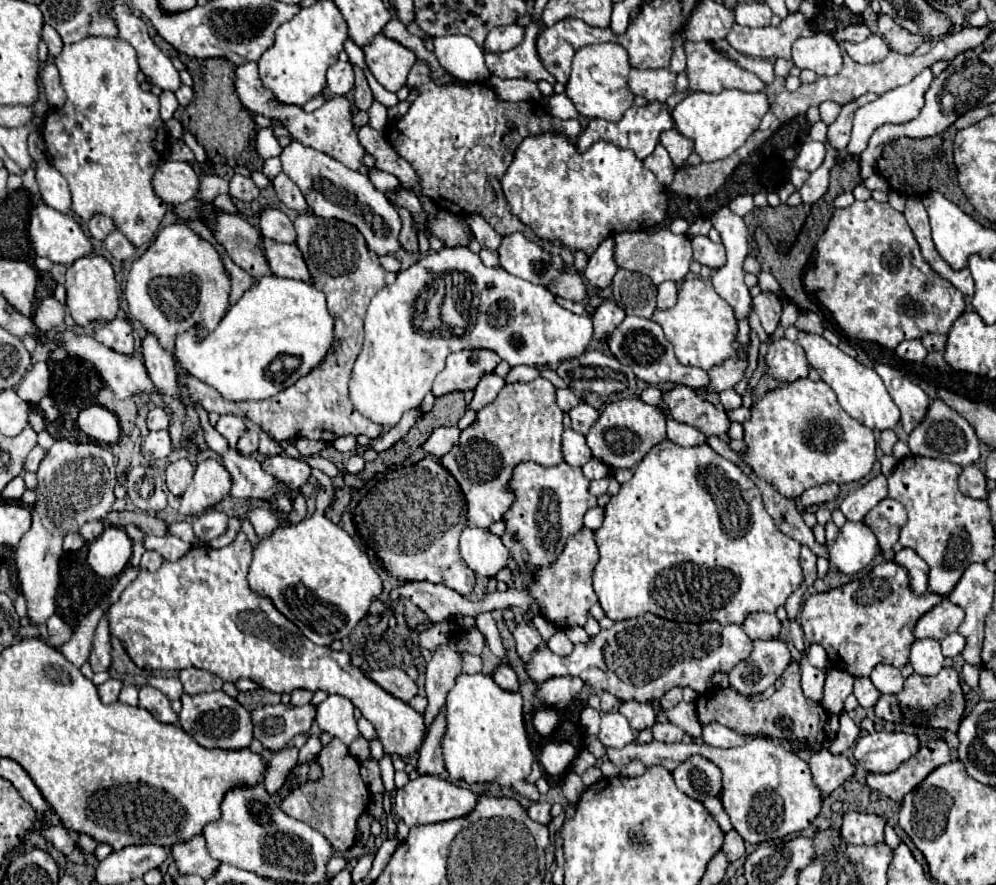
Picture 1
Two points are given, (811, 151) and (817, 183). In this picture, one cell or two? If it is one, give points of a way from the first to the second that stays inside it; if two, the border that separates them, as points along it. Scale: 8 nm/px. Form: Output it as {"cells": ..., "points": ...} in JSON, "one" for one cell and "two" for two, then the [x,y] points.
{"cells":"two","points":[[810,173],[814,172],[814,170],[817,170],[824,162],[826,155],[826,148],[824,143]]}

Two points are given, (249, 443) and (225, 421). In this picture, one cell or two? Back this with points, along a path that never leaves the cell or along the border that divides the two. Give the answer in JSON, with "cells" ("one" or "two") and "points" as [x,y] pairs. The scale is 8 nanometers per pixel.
{"cells":"two","points":[[236,450],[240,438],[244,435],[244,432],[247,430]]}

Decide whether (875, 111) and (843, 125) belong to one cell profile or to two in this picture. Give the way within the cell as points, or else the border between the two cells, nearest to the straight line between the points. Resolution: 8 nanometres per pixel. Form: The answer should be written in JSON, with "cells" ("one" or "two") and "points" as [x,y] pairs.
{"cells":"two","points":[[845,154],[852,131],[853,113],[860,106],[865,106],[877,100],[879,95]]}

